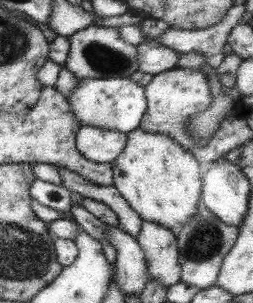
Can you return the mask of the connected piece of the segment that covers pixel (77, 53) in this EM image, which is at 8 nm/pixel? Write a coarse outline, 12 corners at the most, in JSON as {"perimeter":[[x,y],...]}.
{"perimeter":[[89,25],[68,37],[77,79],[128,77],[137,46],[118,28]]}

